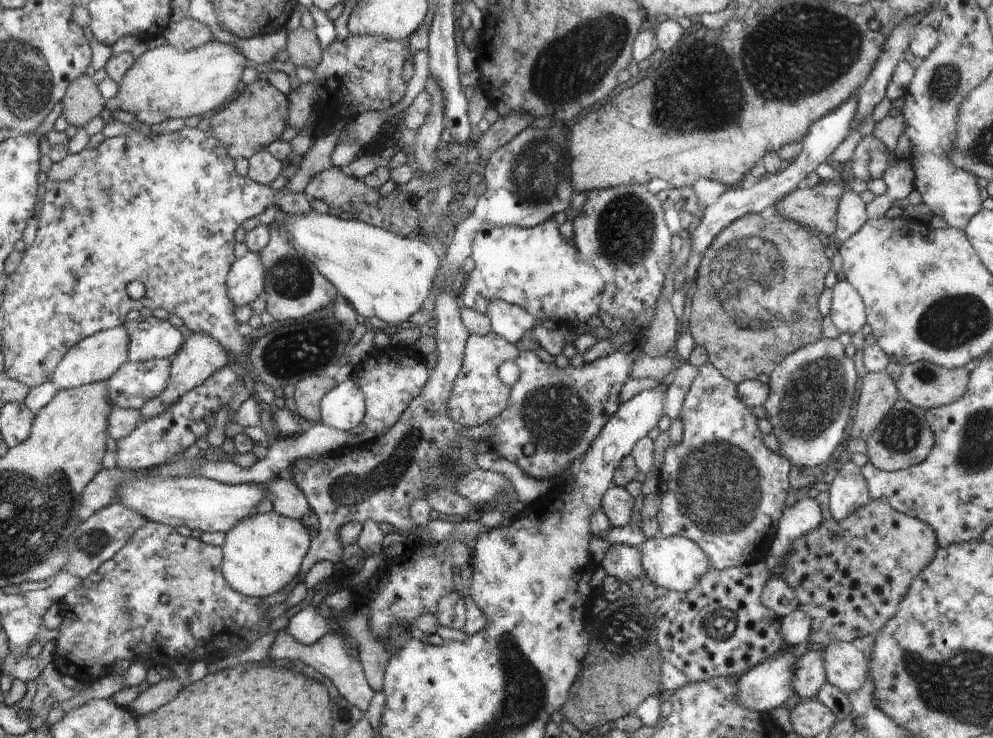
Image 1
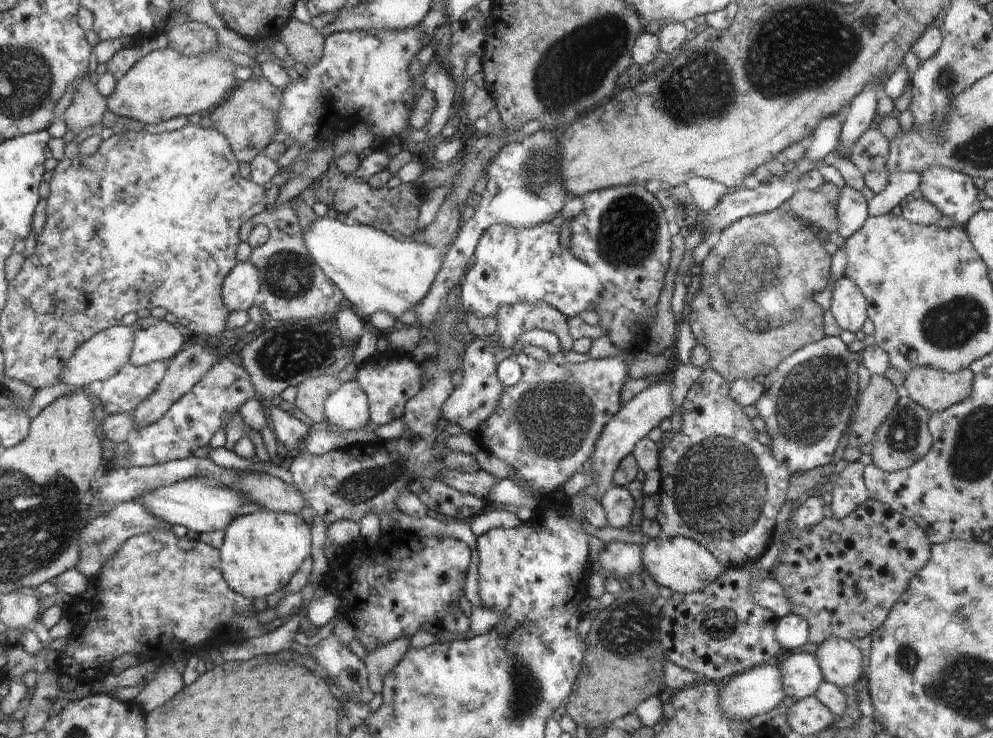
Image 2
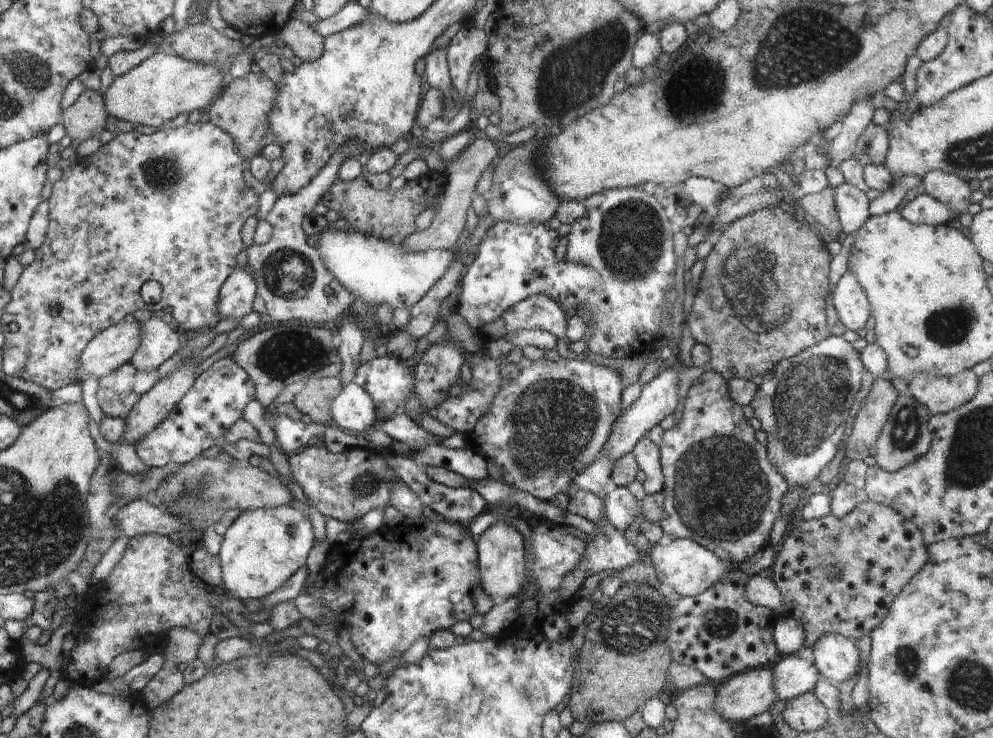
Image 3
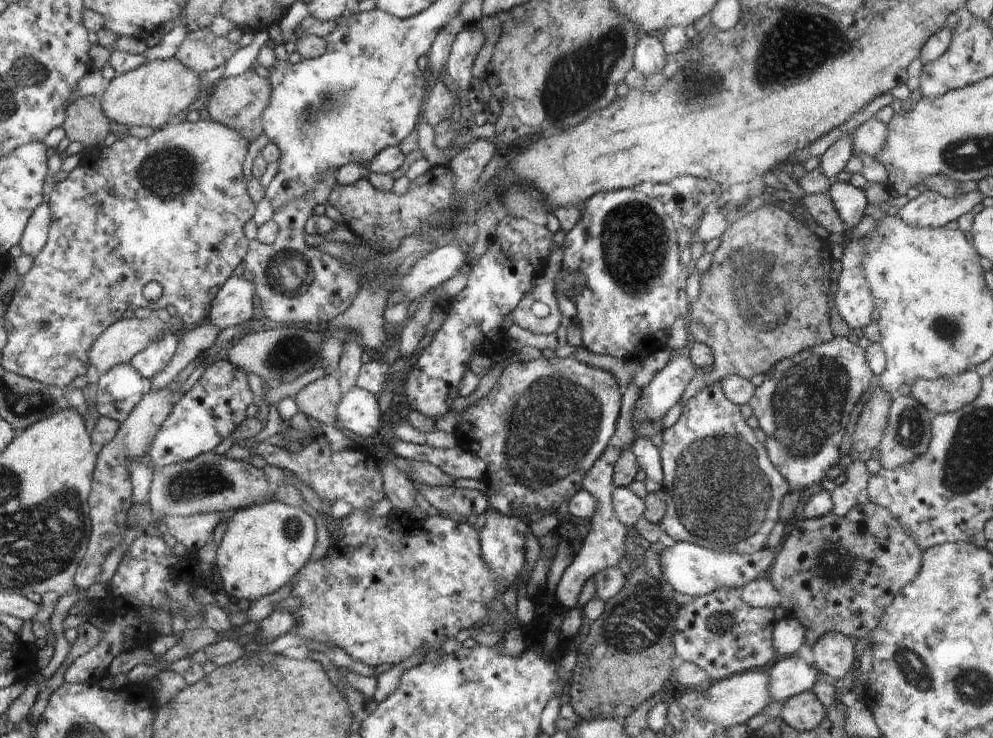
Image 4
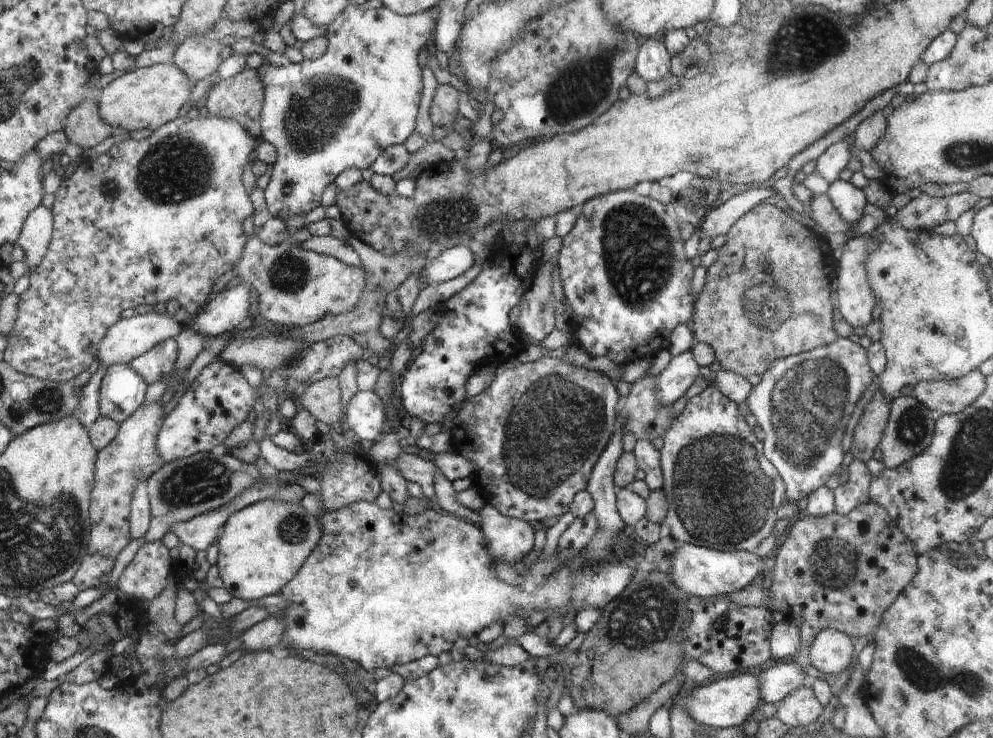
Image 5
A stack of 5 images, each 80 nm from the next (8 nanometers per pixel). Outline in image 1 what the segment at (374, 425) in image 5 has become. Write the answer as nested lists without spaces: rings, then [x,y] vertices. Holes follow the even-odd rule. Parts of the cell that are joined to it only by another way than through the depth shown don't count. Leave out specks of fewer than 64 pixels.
[[[354,379],[336,384],[321,401],[321,420],[325,426],[340,431],[356,428],[365,419],[365,396]]]

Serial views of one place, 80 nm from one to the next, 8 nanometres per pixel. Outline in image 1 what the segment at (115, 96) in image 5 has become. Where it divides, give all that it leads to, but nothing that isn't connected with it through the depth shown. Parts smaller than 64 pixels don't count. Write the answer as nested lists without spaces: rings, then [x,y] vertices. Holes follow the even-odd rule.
[[[215,39],[185,52],[153,42],[144,54],[135,59],[131,70],[120,82],[116,98],[108,100],[106,106],[109,111],[121,110],[134,114],[138,121],[150,126],[160,122],[162,110],[166,118],[204,118],[204,114],[228,102],[228,96],[232,98],[245,64],[246,58],[236,46]]]

